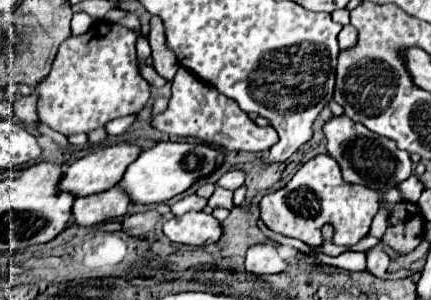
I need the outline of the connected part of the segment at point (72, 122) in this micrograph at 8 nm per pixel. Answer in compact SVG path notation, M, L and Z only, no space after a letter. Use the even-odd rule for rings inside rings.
M104 22L104 36L96 28L82 36L70 36L60 46L50 74L36 88L38 118L62 134L78 134L102 128L106 122L136 114L150 98L150 84L138 74L136 38L120 24Z

